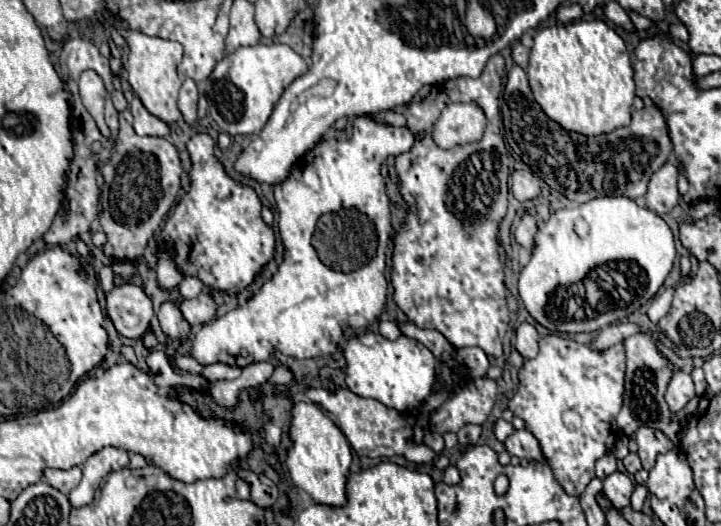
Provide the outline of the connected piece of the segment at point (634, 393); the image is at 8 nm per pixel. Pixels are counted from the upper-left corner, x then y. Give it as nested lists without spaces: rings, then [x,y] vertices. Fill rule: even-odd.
[[[639,332],[623,342],[625,346],[625,356],[627,356],[627,374],[625,374],[625,402],[623,408],[617,416],[619,428],[627,434],[633,436],[637,428],[649,426],[655,430],[661,430],[663,434],[669,436],[669,440],[679,446],[679,436],[683,436],[683,428],[679,420],[673,420],[673,412],[667,408],[665,402],[665,382],[671,380],[673,366],[667,358],[661,356],[657,346],[653,344],[651,336],[645,332]]]

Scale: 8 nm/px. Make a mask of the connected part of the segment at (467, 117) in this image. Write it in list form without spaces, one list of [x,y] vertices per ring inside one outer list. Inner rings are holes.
[[[447,104],[435,124],[433,140],[441,148],[455,148],[479,142],[485,130],[487,118],[483,116],[483,108],[479,108],[479,104]]]

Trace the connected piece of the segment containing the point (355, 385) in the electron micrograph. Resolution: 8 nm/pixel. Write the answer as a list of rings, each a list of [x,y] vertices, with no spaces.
[[[365,330],[359,336],[351,336],[345,342],[343,352],[347,360],[347,388],[363,398],[379,400],[399,412],[409,412],[421,406],[431,394],[431,386],[437,378],[433,352],[403,334],[397,340],[387,340],[379,332]]]

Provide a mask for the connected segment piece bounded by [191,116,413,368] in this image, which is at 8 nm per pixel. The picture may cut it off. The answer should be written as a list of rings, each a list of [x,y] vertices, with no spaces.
[[[359,116],[353,122],[353,135],[349,140],[321,140],[319,144],[315,144],[313,150],[303,154],[295,164],[305,166],[291,168],[289,176],[275,186],[279,234],[285,246],[283,258],[289,260],[279,266],[279,272],[269,282],[265,282],[259,293],[248,299],[245,305],[217,318],[215,328],[219,332],[209,332],[209,326],[203,326],[193,338],[191,356],[203,366],[227,362],[241,368],[253,362],[269,360],[271,352],[277,348],[283,354],[299,360],[313,356],[329,356],[335,352],[341,340],[343,326],[361,330],[371,326],[385,306],[387,280],[383,272],[387,242],[391,236],[389,198],[385,194],[385,184],[379,166],[387,157],[396,157],[407,152],[411,146],[413,136],[407,128],[395,128],[379,124],[369,116]]]

